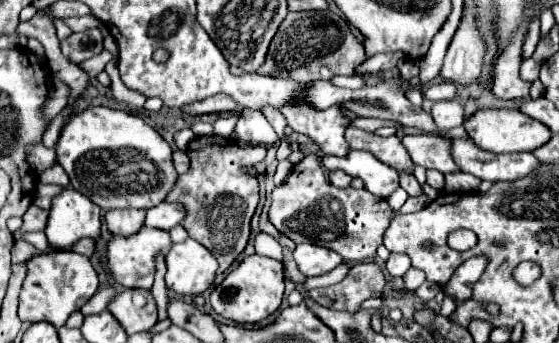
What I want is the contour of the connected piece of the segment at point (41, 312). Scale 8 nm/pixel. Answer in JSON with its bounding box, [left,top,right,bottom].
[19,251,99,327]

